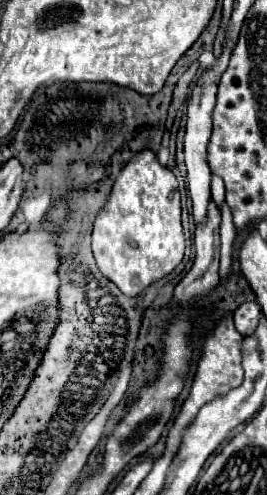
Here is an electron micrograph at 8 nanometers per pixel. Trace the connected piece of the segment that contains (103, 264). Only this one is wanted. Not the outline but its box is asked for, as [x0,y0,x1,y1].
[95,149,183,295]

